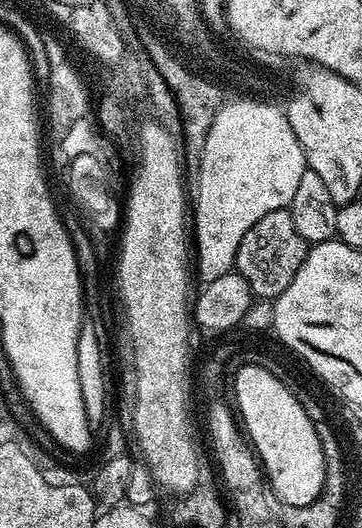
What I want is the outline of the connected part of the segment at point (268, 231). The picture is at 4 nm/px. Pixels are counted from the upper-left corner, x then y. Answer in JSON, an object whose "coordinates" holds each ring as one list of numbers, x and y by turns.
{"coordinates":[[289,210,273,211,260,217,260,221,244,233,240,249,236,249,234,271,248,281,248,289,255,300,275,300,280,293,284,293,284,289,288,289,288,285,292,285,292,277,296,277,307,250,308,244,300,233,296,233,296,224]]}

